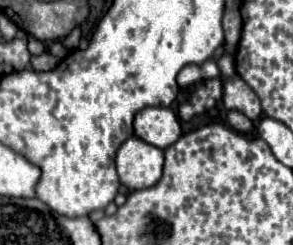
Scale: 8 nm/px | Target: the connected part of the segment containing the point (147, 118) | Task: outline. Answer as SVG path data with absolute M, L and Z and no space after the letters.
M146 107L136 115L134 131L146 143L166 149L182 137L182 123L170 107Z

